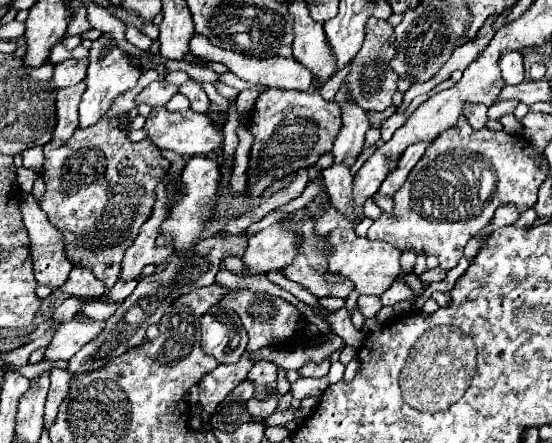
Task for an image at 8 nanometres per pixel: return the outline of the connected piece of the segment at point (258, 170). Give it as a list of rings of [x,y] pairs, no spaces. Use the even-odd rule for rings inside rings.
[[[268,89],[256,99],[248,127],[256,137],[250,153],[248,193],[250,197],[260,197],[272,181],[316,165],[316,161],[332,149],[342,127],[342,109],[336,101],[324,101],[316,91],[298,93]]]

